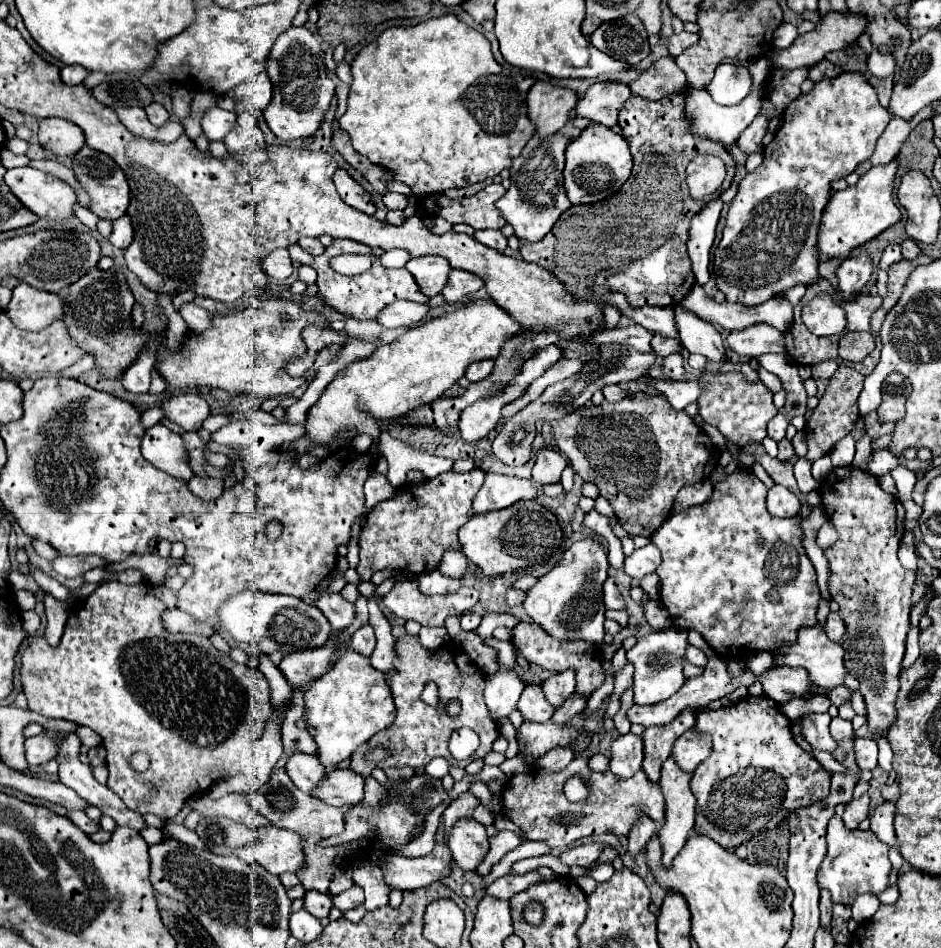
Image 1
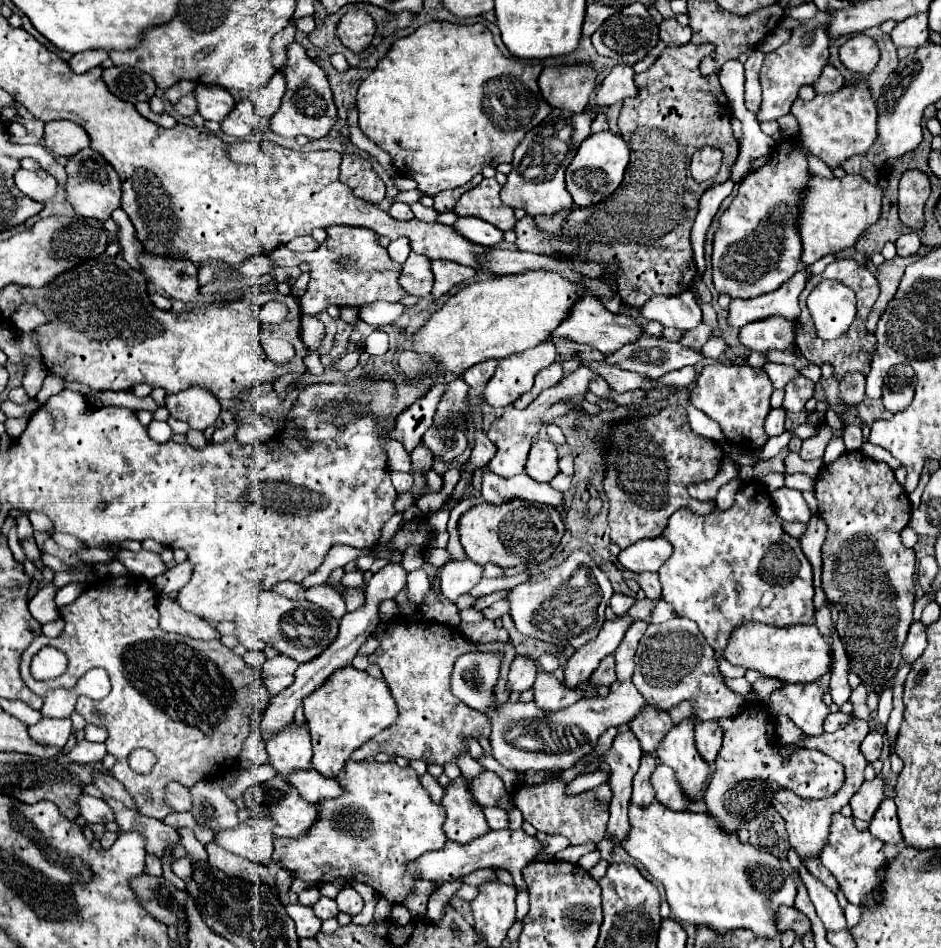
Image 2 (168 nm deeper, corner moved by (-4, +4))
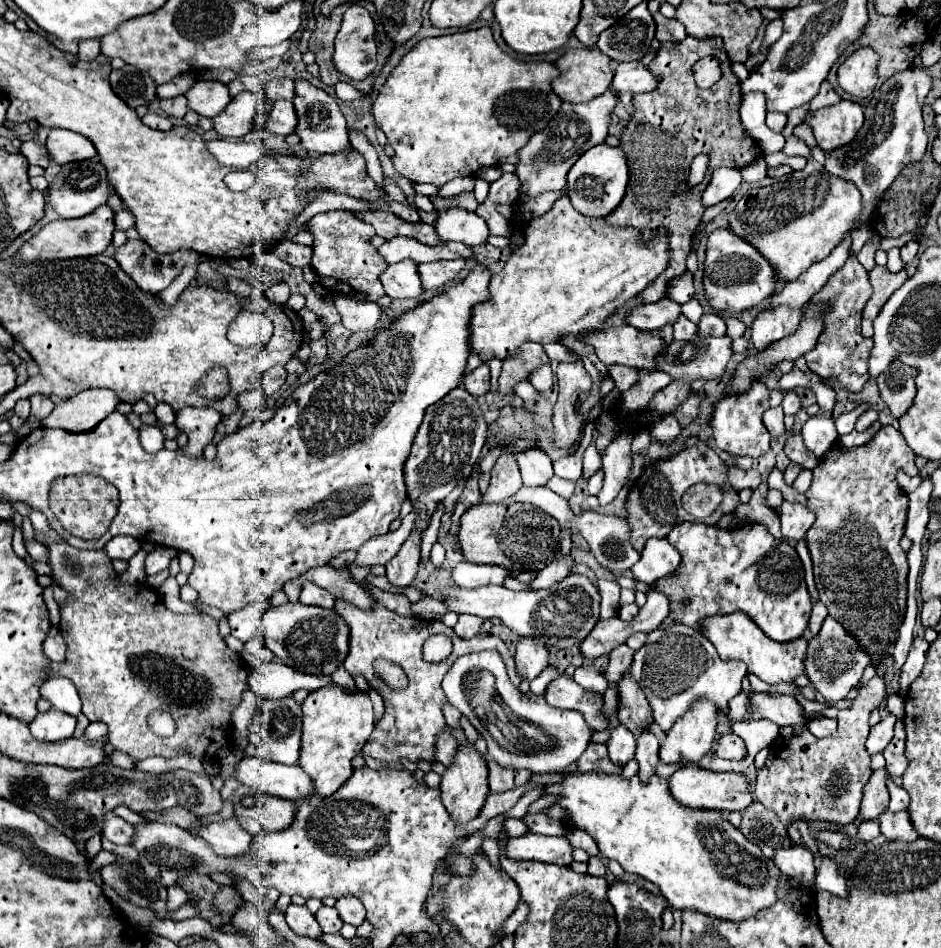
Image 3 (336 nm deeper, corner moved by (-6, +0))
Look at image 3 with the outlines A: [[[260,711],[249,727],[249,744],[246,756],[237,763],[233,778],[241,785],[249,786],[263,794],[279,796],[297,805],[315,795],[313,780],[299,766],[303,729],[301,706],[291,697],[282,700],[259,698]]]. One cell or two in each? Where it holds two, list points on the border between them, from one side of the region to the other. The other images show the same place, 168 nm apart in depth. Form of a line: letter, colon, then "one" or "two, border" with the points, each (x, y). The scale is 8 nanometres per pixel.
A: two, border (246, 755), (253, 755), (257, 758), (279, 763), (298, 765)

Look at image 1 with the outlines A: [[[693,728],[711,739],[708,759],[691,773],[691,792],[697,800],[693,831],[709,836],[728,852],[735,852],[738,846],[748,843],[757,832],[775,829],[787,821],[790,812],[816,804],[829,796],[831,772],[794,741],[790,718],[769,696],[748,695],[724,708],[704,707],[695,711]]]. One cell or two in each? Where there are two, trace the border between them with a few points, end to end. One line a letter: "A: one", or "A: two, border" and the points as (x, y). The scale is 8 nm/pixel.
A: one

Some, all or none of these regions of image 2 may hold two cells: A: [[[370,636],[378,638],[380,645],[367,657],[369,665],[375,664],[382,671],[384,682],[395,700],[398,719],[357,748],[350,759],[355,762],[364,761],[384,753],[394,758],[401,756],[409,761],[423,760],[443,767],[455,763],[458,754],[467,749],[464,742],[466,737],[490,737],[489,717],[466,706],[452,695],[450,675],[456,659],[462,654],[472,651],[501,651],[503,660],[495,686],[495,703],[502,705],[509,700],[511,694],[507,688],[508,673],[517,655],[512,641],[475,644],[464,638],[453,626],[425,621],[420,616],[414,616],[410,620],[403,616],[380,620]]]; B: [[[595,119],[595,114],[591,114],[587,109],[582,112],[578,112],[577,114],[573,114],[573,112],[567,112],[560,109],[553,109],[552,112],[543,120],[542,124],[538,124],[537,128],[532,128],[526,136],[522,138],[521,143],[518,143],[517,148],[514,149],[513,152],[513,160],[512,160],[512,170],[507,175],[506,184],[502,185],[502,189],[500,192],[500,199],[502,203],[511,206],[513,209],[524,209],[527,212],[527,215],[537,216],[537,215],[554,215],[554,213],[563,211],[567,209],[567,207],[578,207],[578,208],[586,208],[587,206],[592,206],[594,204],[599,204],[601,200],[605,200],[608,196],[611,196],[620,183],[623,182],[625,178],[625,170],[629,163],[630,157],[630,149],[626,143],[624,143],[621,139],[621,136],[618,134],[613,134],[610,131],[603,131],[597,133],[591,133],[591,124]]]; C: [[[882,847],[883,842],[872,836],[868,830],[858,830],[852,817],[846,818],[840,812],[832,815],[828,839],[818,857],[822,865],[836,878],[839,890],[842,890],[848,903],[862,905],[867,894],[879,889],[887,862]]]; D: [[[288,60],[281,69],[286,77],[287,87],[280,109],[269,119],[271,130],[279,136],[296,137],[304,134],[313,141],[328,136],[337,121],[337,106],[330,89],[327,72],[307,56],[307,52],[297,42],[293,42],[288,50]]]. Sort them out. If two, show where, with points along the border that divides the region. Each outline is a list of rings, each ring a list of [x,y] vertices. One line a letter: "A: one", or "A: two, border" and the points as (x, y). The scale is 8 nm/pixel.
A: one
B: two, border (591, 133), (577, 147), (573, 158), (564, 172), (565, 189), (574, 205)
C: one
D: one

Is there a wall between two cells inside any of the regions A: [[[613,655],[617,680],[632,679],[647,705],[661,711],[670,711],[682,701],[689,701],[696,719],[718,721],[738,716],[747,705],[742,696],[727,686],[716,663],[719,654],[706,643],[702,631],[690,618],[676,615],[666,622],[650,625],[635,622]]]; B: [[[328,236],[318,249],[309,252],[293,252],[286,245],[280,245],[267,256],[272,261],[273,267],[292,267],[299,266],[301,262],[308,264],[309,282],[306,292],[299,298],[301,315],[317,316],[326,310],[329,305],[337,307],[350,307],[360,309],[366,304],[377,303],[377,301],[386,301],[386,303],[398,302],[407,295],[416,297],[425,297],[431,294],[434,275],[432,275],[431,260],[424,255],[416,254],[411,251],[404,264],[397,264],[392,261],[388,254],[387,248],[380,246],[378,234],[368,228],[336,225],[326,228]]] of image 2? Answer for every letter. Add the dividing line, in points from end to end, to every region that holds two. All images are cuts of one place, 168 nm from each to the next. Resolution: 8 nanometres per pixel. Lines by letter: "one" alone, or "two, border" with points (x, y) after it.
A: two, border (649, 625), (641, 635), (636, 646), (633, 657), (632, 678)
B: two, border (400, 265), (397, 281), (407, 294)

